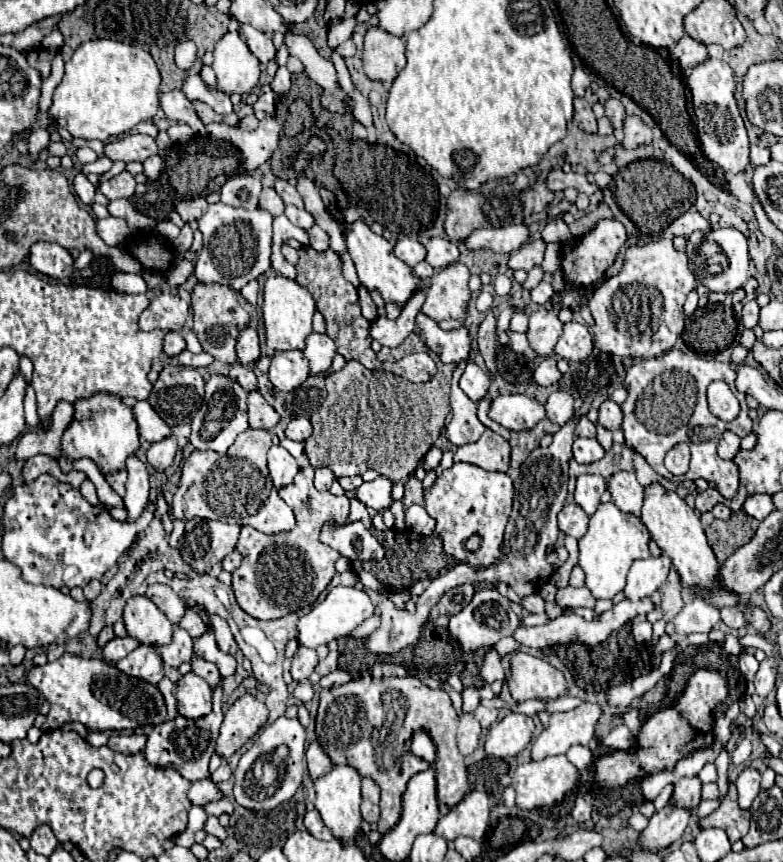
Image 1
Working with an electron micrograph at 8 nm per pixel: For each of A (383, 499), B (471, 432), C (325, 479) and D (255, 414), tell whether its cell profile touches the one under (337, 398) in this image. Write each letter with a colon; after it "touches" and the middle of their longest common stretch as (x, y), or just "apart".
A: touches (388, 478)
B: touches (449, 399)
C: touches (328, 468)
D: apart

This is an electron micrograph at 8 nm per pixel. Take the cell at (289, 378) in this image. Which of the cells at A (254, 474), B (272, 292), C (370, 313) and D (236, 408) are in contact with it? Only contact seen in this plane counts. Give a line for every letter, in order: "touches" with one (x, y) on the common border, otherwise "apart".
A: apart
B: touches (288, 350)
C: apart
D: apart

